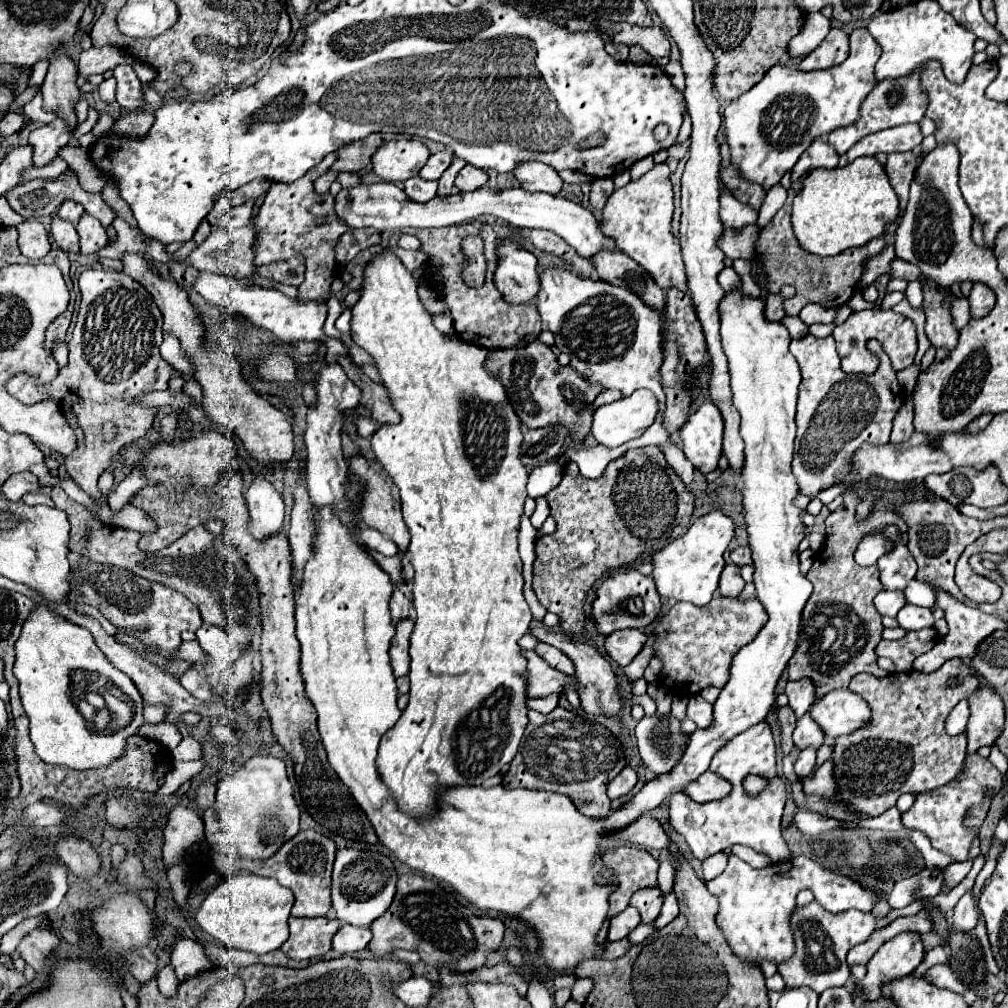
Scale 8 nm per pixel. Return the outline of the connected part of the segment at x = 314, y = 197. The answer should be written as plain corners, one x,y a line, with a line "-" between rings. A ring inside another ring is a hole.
329,154
323,158
323,162
319,162
317,166
313,166
305,176
301,176
299,180
291,182
291,184
271,184
271,188
265,194
265,200
259,208
259,214
253,218
253,226
257,230
257,238
253,244
253,254
255,254
255,264
263,266
263,264
271,264
275,260
285,260
285,258
293,258
293,256
301,256
305,260
305,282
299,286
297,292
297,300
301,304
305,302
327,302
327,298
331,296
331,282
337,276
337,260
335,260
335,244
341,238
343,232
349,230
347,224
343,224
339,220
339,216
335,214
335,198
331,194
317,194
313,190
313,180
323,176
331,164
335,162
337,154
-
319,218
325,218
323,224
319,224

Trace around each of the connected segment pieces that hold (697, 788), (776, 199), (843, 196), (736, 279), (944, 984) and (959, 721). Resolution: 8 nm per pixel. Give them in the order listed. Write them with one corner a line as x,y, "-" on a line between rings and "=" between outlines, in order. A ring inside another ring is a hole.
705,772
695,780
695,784
689,784
685,792
695,800
695,802
711,802
711,800
721,800
733,790
731,782
723,780
721,776
713,772
=
781,184
773,186
767,192
767,196
765,196
763,204
761,204
761,210
759,210
759,220
757,220
757,226
759,228
763,228
767,224
767,220
773,220
773,216
781,210
785,198
787,198
787,190
=
857,158
843,168
813,170
803,192
793,200
793,230
807,252
835,256
847,248
863,246
885,234
885,228
899,216
899,198
889,184
885,168
875,158
=
725,267
718,275
718,282
720,286
727,293
733,286
742,286
740,276
734,271
732,267
=
933,966
925,974
931,976
931,980
935,980
935,984
939,984
939,988
951,988
957,994
965,994
965,992
971,990
971,984
961,982
957,978
957,974
951,972
949,966
=
961,700
951,714
947,717
945,722
945,730
950,736
954,736
955,725
965,725
970,715
969,703
967,700
-
954,723
954,724
953,724

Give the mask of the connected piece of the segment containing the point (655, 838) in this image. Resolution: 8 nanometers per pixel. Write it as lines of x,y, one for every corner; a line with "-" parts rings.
641,816
641,820
635,820
635,824
629,824
627,828
623,828
623,832
615,834
619,840
623,842
633,842
645,848
667,848
669,838
665,834
665,830
661,828
661,824
651,816

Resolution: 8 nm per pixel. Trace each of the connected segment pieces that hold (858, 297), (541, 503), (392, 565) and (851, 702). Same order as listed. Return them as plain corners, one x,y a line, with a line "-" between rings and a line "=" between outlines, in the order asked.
856,291
846,304
850,306
853,311
872,309
875,306
873,302
867,302
859,291
=
539,497
535,499
536,508
531,516
531,524
535,526
535,528
539,528
543,522
545,522
545,518
549,516
549,505
545,497
=
365,548
367,550
367,554
391,576
391,582
395,584
395,586
399,586
401,582
407,582
407,578
403,576
403,570
401,570
401,558
403,558
403,554
399,552
399,554
395,554
395,556
383,556
383,554
379,554
379,552
375,552
375,550
371,550
371,548
=
841,688
817,698
811,704
809,714
827,738
837,738
867,724
871,709
859,694

